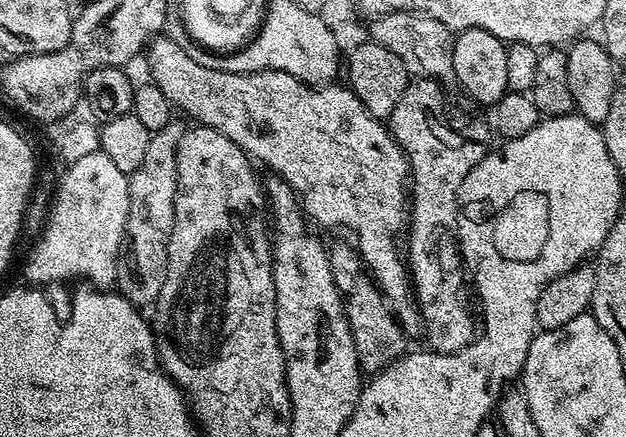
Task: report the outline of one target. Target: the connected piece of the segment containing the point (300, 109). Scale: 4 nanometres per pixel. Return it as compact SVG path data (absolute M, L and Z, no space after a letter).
M168 34L158 35L156 39L154 39L152 43L148 45L147 51L149 51L149 72L151 75L153 75L150 76L152 83L160 86L160 88L163 90L163 94L167 94L167 98L173 104L174 109L176 109L178 113L186 112L186 114L189 115L191 119L193 119L193 122L196 122L198 125L219 130L219 134L223 134L227 138L231 138L231 142L235 142L235 146L242 148L246 156L252 158L254 161L262 160L262 162L265 163L271 171L273 171L270 173L276 174L278 177L280 177L280 179L284 180L285 183L288 184L294 192L296 192L298 201L301 206L301 211L305 213L306 217L308 217L312 223L314 220L314 222L317 223L321 228L346 228L346 230L349 232L357 232L355 247L357 251L361 253L361 259L363 261L364 267L367 269L368 275L371 277L373 283L381 289L381 292L383 295L385 295L386 300L388 300L390 305L392 305L392 307L395 309L395 315L397 319L401 321L402 328L404 328L406 333L409 334L413 334L413 331L415 331L416 328L420 329L422 327L423 321L421 319L421 313L417 311L416 303L414 303L414 301L411 299L411 281L409 278L409 269L407 267L406 261L403 259L402 249L401 252L399 249L397 249L397 239L399 239L400 236L402 239L403 233L407 228L407 185L411 180L409 174L409 163L406 162L405 155L401 153L401 148L399 145L396 144L393 140L393 135L390 134L388 127L386 127L382 121L376 120L376 118L372 116L369 111L367 111L367 109L363 106L363 102L359 102L357 95L355 95L348 86L341 86L341 88L337 88L338 86L314 86L312 84L305 84L303 81L295 79L291 74L287 74L286 72L244 72L243 74L227 74L223 70L207 70L207 66L203 66L199 62L195 62L192 60L192 58L187 58L187 54L183 54L183 50L179 50L179 46L168 36Z

